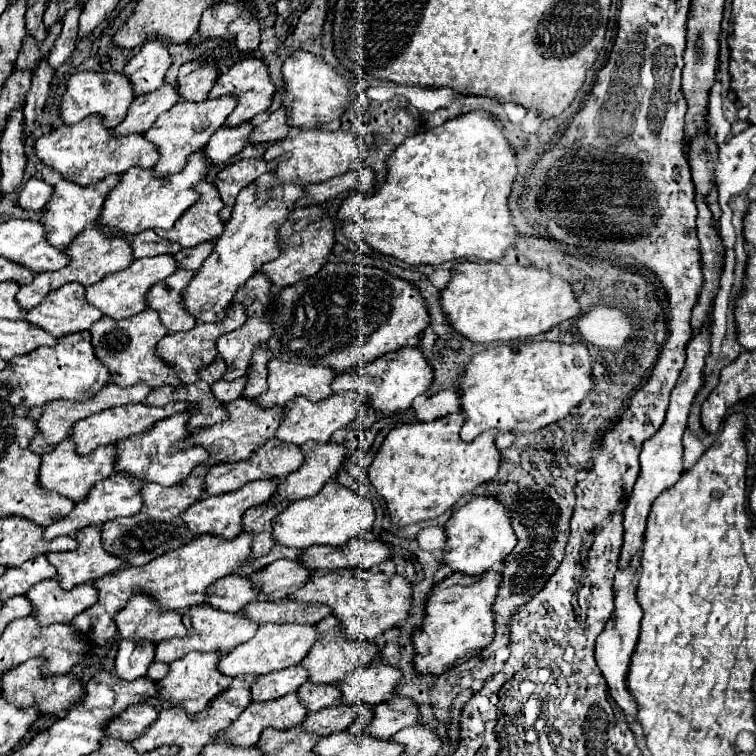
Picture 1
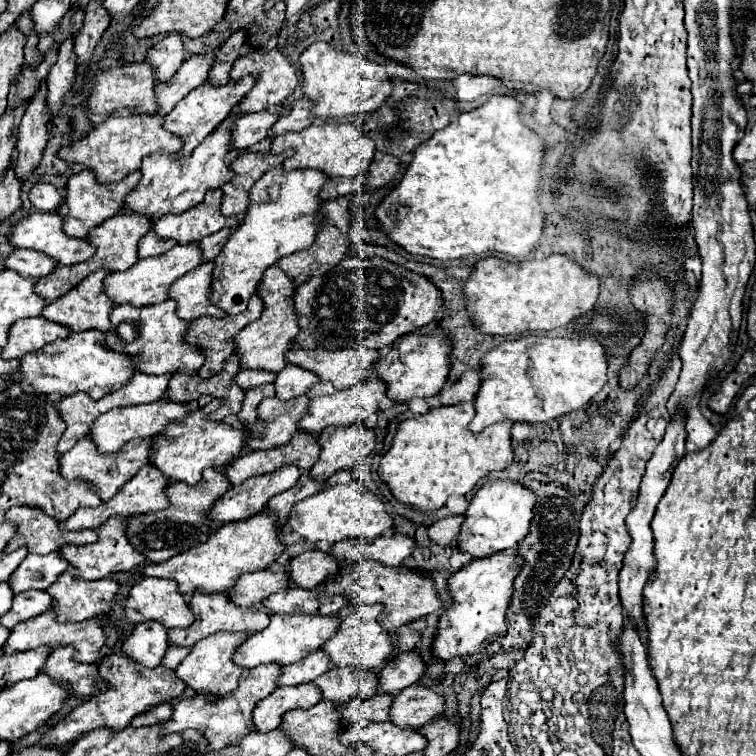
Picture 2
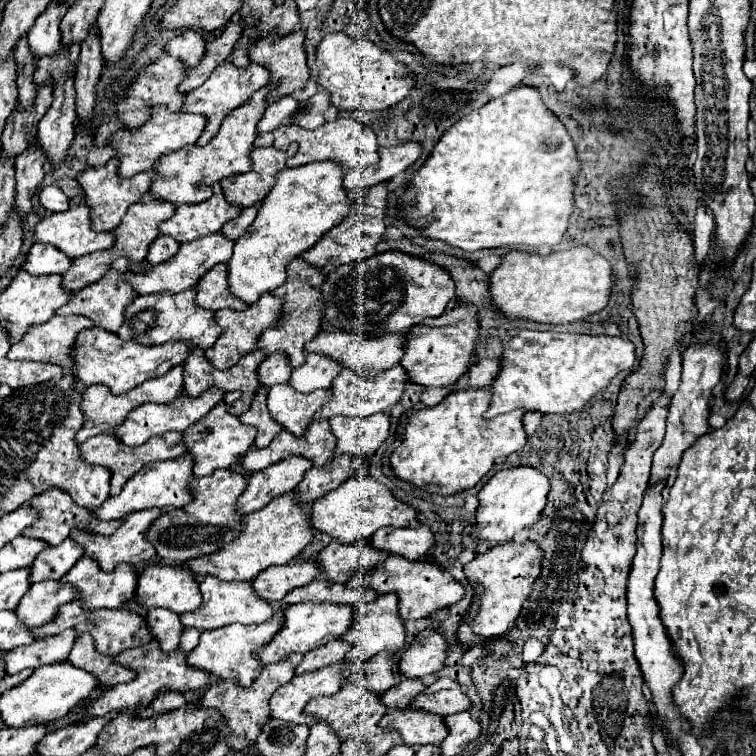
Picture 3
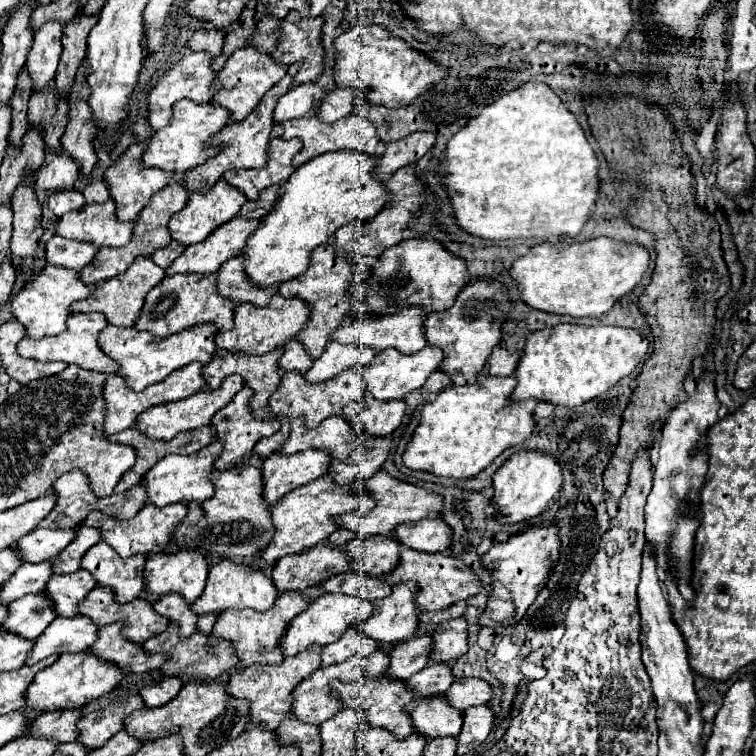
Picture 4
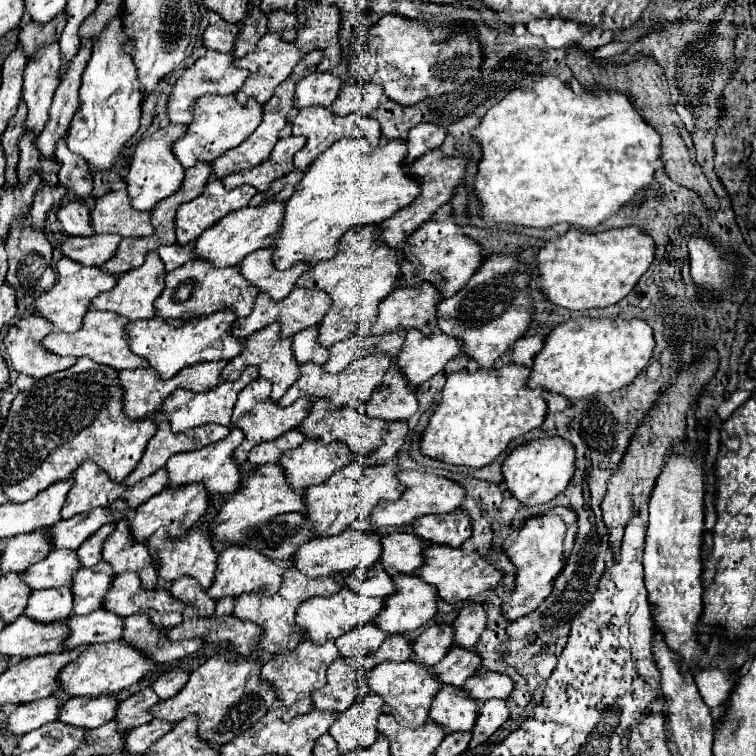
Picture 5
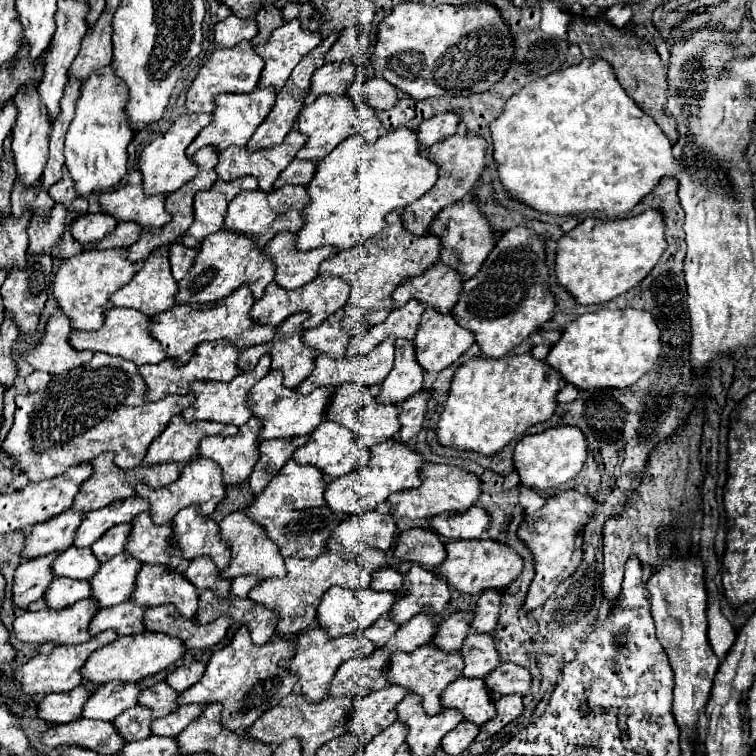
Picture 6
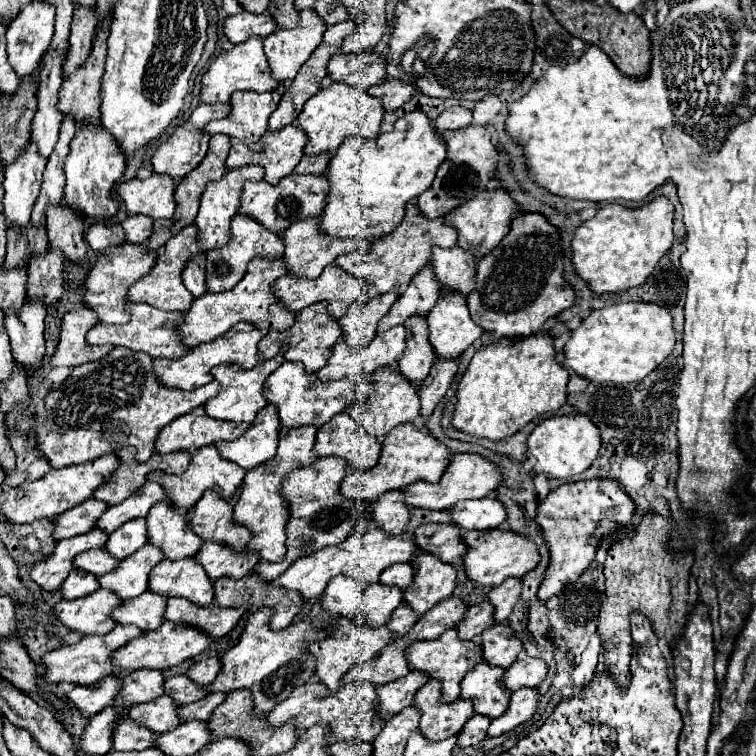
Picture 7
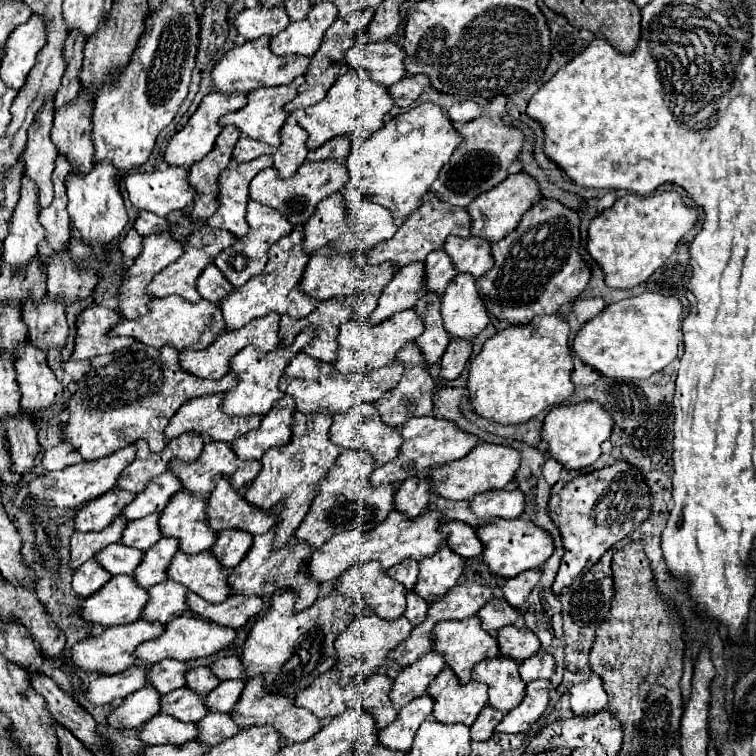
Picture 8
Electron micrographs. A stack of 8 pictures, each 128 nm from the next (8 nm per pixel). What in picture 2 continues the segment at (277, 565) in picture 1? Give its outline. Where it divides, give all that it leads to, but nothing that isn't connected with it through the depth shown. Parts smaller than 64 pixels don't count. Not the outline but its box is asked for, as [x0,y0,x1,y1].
[290,550,340,590]

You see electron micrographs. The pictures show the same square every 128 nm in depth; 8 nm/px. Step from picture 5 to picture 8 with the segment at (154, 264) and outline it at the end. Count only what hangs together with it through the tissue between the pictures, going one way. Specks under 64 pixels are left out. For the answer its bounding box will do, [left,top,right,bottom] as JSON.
[148,226,238,302]

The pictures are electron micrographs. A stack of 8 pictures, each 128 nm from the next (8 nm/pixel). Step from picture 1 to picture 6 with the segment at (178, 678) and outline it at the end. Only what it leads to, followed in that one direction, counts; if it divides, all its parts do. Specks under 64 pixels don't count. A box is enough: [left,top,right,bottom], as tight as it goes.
[248,548,390,636]

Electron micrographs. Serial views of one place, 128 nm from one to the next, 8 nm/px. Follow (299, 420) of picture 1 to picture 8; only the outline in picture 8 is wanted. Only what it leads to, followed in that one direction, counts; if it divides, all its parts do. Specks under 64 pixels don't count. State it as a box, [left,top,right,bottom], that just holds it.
[442,274,490,338]

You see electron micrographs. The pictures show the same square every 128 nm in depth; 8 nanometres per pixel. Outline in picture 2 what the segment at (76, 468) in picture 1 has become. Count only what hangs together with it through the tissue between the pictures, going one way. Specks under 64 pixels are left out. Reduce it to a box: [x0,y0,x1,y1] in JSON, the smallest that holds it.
[60,438,154,500]

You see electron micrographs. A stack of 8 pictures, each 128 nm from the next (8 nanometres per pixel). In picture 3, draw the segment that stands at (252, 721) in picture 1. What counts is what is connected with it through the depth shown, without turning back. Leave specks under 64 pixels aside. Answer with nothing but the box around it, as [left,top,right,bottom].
[270,660,352,724]

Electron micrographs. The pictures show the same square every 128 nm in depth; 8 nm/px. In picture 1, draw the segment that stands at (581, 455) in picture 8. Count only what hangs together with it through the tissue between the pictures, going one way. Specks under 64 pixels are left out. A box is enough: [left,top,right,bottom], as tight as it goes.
[444,496,516,576]

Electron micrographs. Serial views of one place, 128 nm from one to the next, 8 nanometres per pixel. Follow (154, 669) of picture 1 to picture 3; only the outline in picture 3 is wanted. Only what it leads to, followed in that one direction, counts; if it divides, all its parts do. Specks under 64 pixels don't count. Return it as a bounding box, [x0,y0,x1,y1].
[180,628,202,652]

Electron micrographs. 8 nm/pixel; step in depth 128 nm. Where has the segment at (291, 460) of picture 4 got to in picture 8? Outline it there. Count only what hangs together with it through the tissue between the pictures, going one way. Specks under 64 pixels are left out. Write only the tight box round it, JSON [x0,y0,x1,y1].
[330,402,404,464]

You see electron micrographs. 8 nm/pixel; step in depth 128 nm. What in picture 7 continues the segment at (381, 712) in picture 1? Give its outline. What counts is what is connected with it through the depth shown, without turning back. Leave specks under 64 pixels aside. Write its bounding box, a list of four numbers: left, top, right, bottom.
[504,658,548,690]

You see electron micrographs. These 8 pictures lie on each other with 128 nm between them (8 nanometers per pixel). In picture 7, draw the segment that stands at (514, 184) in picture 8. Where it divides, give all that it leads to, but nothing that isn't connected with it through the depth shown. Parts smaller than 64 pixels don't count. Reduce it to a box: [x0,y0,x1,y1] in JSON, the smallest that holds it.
[444,188,520,258]

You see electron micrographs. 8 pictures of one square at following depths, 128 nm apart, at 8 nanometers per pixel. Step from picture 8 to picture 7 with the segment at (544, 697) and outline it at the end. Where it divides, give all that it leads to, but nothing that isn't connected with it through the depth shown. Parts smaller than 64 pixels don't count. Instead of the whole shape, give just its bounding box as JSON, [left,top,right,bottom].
[488,688,538,736]

